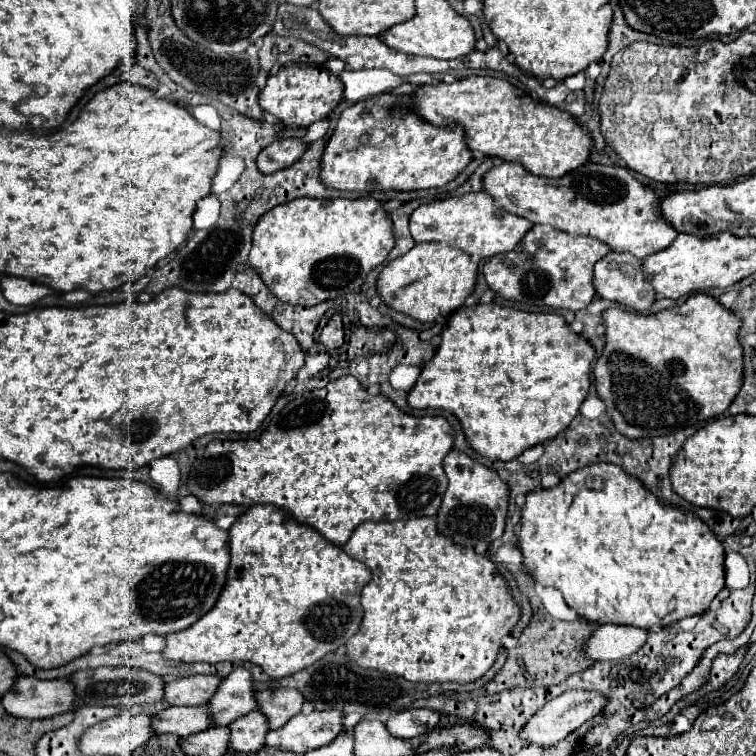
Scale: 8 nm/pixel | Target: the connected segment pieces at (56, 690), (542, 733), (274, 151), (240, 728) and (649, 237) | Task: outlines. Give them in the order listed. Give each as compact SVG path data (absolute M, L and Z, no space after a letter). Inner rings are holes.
M18 677L14 691L2 697L4 709L14 717L28 717L28 719L44 719L58 713L72 711L76 703L76 687L70 685L70 679L36 679L36 677Z
M566 691L560 697L556 697L554 701L548 701L526 725L526 729L522 731L522 739L526 739L528 743L538 743L544 747L552 747L556 743L560 743L566 735L570 735L572 731L576 731L580 725L584 725L588 719L596 717L602 713L604 705L608 703L608 697L604 693L598 691Z
M280 139L274 141L272 145L268 145L266 149L260 151L258 155L258 169L262 173L276 173L280 169L290 167L292 163L296 163L304 151L308 149L308 143L304 143L302 139Z
M252 711L250 715L236 719L230 725L230 731L232 731L230 747L234 751L252 755L266 745L266 733L270 731L270 725L268 725L264 713Z
M502 163L486 173L484 191L508 213L526 217L532 223L564 229L564 233L600 239L608 243L612 251L632 253L640 259L666 249L678 235L658 209L660 197L646 189L626 167L618 165L586 163L566 177L546 179L532 175L518 163Z

